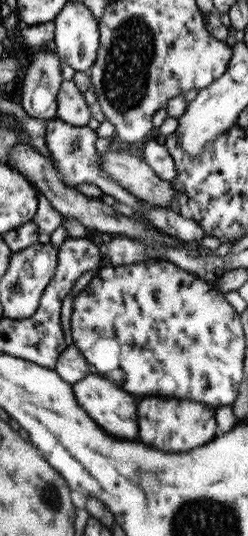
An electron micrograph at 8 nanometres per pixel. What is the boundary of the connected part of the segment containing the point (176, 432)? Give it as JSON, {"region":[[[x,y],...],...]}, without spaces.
{"region":[[[137,397],[136,414],[138,439],[148,447],[164,453],[179,453],[211,442],[218,434],[213,406],[190,399],[172,397]]]}

